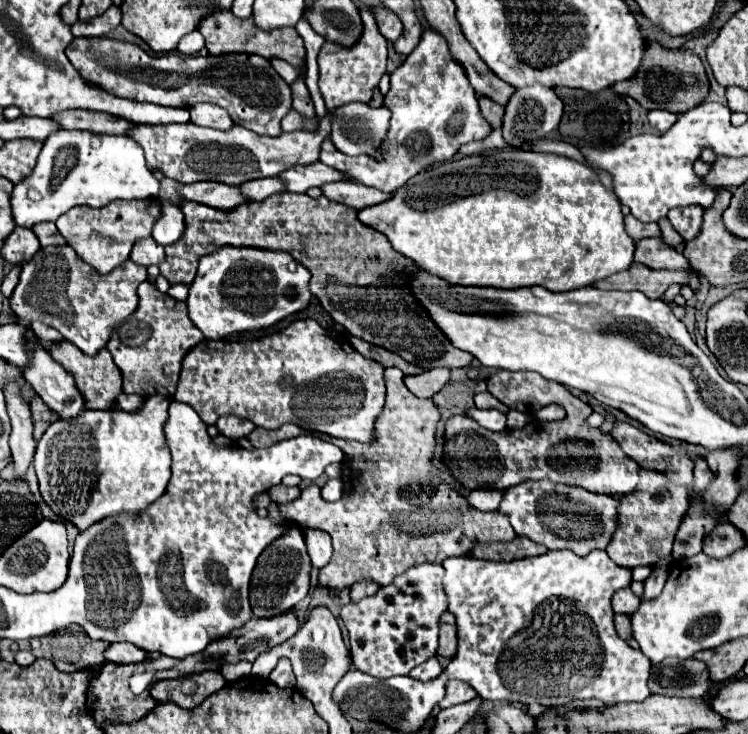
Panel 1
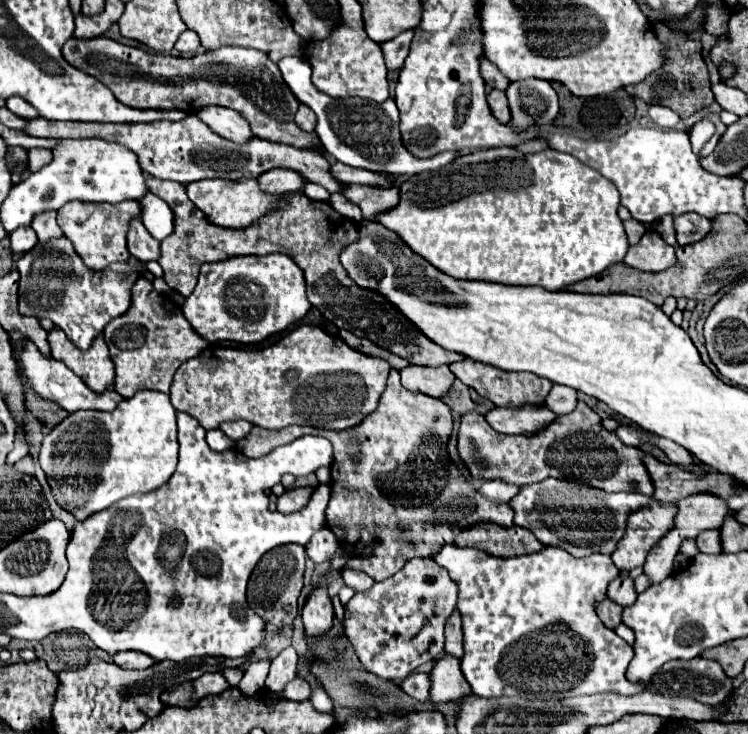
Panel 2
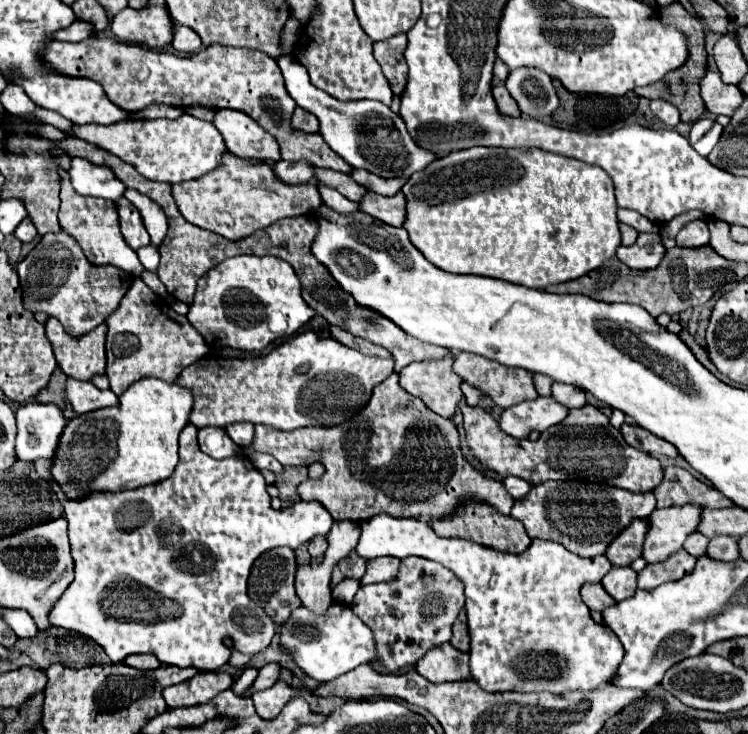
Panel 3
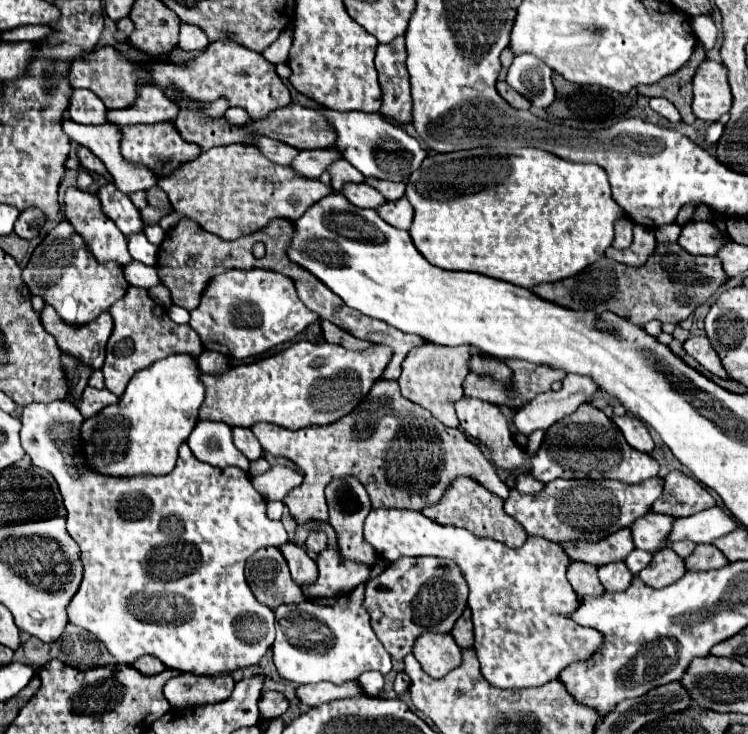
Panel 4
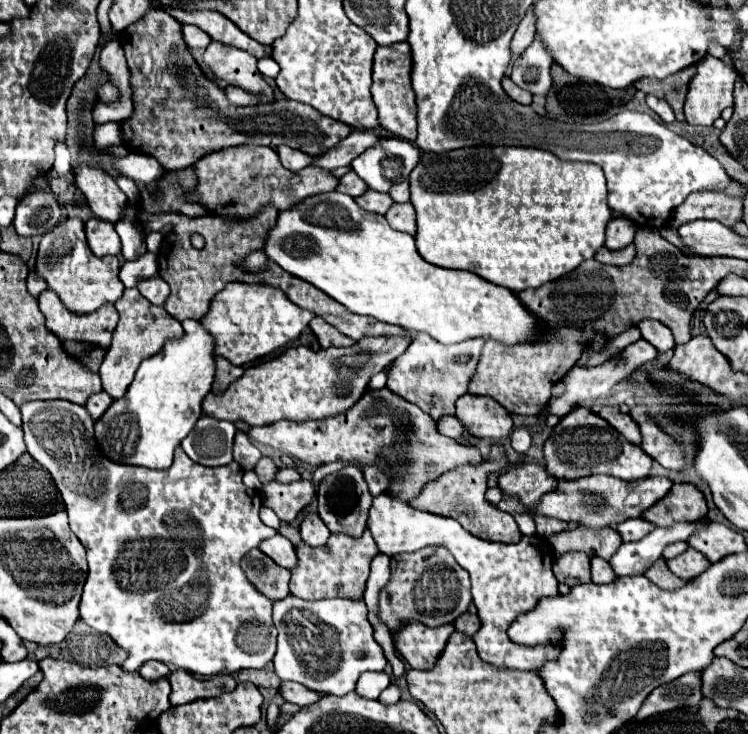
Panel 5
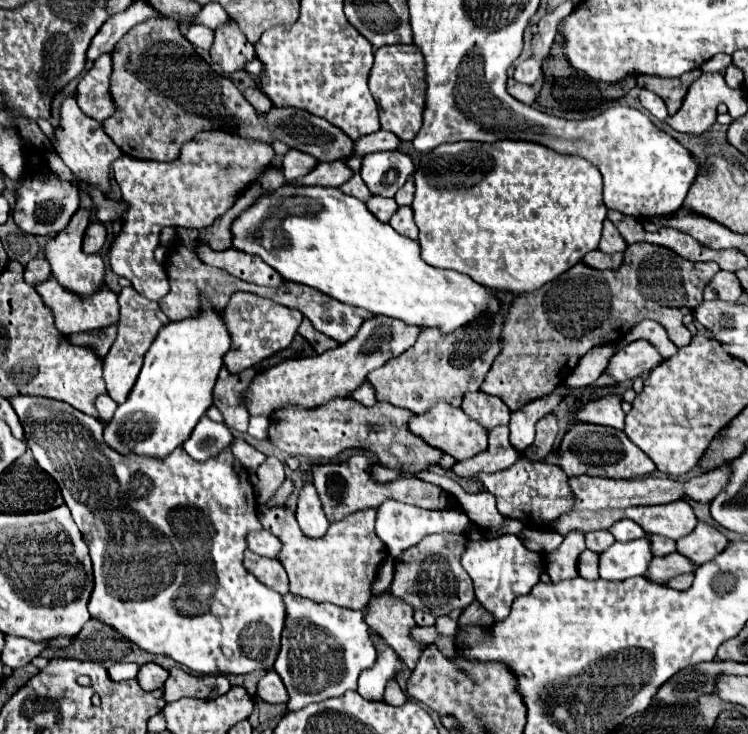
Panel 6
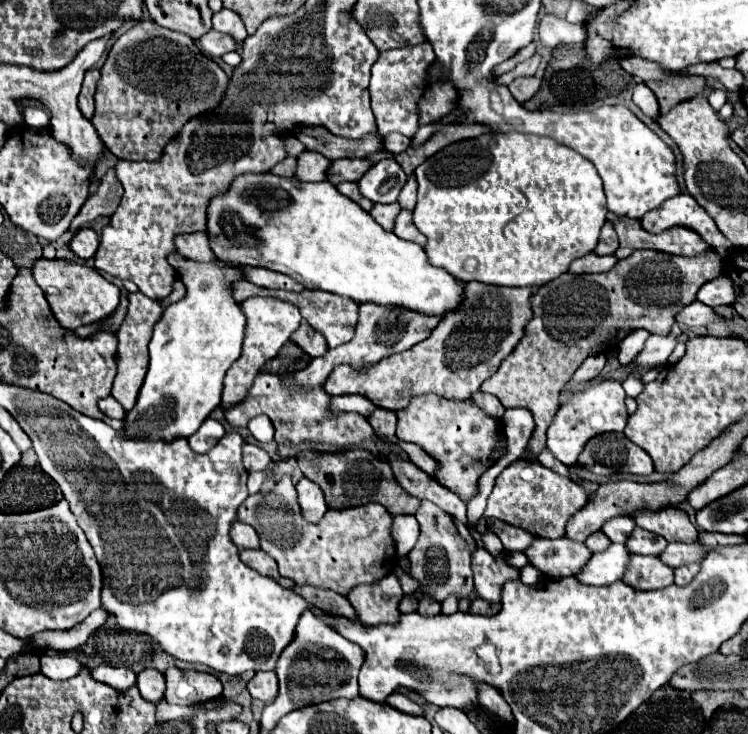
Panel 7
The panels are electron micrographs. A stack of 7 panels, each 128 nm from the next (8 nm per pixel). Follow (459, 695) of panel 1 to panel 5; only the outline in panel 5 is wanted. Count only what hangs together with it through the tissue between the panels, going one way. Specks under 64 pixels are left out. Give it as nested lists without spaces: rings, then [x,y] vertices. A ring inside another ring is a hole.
[[[416,620],[404,626],[406,628],[400,628],[400,632],[392,636],[398,654],[404,658],[404,662],[410,664],[410,668],[432,668],[450,634],[454,632],[454,626],[444,624],[440,628],[428,628],[424,624],[416,624]]]

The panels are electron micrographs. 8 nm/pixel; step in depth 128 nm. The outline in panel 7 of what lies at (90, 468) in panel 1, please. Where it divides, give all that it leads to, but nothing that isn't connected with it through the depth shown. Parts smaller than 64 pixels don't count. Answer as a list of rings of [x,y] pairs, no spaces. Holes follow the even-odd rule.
[[[270,172],[238,176],[226,194],[214,196],[208,204],[206,232],[216,262],[194,262],[180,254],[170,254],[168,262],[186,286],[186,296],[164,308],[162,318],[154,326],[150,340],[150,366],[142,384],[136,406],[126,414],[126,436],[134,440],[166,440],[176,436],[192,436],[204,418],[220,406],[222,380],[226,370],[238,360],[244,342],[246,316],[232,296],[232,284],[244,280],[244,266],[256,266],[282,272],[306,288],[322,288],[346,296],[354,302],[376,302],[404,306],[428,316],[442,316],[452,312],[462,300],[462,286],[446,270],[428,262],[422,246],[400,240],[394,232],[386,232],[374,218],[360,210],[356,202],[348,200],[330,182],[300,182],[296,178],[282,178]]]

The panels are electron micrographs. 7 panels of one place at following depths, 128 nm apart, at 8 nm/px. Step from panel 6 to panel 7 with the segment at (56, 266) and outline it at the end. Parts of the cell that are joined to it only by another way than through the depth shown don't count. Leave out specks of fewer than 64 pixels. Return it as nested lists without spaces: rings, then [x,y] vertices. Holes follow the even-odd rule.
[[[110,168],[100,180],[96,196],[90,196],[84,202],[84,206],[80,208],[80,212],[74,218],[70,230],[76,232],[76,230],[80,230],[82,226],[88,226],[92,220],[96,220],[100,216],[110,216],[114,212],[114,208],[120,204],[120,198],[122,198],[122,184],[116,176],[116,170]]]

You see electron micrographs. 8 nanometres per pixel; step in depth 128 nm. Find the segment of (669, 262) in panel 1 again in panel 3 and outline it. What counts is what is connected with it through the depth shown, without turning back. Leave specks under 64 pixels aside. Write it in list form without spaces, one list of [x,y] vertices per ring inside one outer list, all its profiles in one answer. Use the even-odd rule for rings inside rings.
[[[638,234],[638,240],[632,246],[620,246],[616,256],[632,270],[652,270],[664,258],[666,248],[660,242],[658,234]]]

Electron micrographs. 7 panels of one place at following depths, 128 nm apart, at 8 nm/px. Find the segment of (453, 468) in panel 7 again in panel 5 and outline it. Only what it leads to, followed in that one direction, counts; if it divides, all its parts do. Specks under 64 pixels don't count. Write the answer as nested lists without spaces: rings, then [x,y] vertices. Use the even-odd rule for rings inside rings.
[[[444,416],[444,420],[436,420],[436,426],[438,426],[438,432],[448,438],[456,438],[456,440],[472,438],[472,434],[468,430],[464,430],[464,424],[460,424],[456,420],[456,416]]]

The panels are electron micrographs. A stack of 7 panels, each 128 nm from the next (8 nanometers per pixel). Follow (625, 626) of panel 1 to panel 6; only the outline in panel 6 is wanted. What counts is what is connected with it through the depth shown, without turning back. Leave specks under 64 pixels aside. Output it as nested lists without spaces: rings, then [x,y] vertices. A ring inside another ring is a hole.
[[[568,532],[564,536],[564,542],[560,544],[560,548],[554,550],[552,554],[548,554],[548,566],[545,569],[550,580],[560,582],[560,580],[578,576],[576,562],[584,550],[586,550],[584,534],[582,532]]]

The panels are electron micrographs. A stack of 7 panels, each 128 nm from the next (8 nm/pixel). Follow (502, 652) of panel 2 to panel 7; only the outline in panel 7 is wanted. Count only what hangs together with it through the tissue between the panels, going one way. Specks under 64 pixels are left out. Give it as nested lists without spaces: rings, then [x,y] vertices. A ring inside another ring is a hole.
[[[394,516],[392,520],[392,536],[396,540],[396,550],[400,556],[406,556],[416,544],[420,534],[420,526],[414,516]],[[476,548],[472,554],[472,570],[474,570],[474,588],[476,592],[490,602],[500,600],[502,584],[506,580],[518,580],[518,568],[506,564],[504,554],[492,558],[486,548]]]

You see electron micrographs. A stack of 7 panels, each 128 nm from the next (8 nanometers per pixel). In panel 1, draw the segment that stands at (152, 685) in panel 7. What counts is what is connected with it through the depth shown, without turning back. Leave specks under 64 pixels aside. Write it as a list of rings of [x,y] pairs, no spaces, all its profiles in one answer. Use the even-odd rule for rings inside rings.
[[[122,642],[122,644],[110,644],[104,652],[106,660],[108,658],[114,658],[110,662],[114,664],[138,664],[138,662],[144,662],[148,656],[144,650],[136,648],[134,644],[128,644],[128,642]],[[118,658],[118,660],[116,660]]]

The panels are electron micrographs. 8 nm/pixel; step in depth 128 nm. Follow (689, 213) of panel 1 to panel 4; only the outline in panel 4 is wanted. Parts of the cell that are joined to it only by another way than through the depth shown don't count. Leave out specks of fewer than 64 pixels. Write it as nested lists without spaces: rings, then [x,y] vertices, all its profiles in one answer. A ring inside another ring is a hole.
[[[688,222],[682,226],[678,244],[694,256],[716,256],[728,242],[728,236],[716,228],[714,222]]]

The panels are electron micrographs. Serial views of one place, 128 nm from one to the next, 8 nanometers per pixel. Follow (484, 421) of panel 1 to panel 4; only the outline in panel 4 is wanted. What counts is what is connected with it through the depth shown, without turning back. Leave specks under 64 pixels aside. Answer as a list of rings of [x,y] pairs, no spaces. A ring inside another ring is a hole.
[[[568,374],[564,378],[562,390],[558,392],[550,390],[550,392],[538,394],[524,408],[516,410],[514,426],[518,428],[520,434],[526,434],[526,436],[534,430],[546,430],[554,422],[572,414],[580,404],[590,402],[596,392],[598,392],[596,382],[590,376]]]

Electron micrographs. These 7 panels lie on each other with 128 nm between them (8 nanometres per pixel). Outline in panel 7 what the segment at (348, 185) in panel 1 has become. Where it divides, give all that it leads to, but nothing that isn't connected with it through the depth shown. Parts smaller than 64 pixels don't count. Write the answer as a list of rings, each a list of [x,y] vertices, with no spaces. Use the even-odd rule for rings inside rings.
[[[402,210],[398,216],[396,216],[396,228],[394,228],[394,234],[402,240],[412,240],[420,246],[426,244],[426,236],[422,232],[418,232],[418,228],[414,226],[412,222],[412,212],[410,210]]]

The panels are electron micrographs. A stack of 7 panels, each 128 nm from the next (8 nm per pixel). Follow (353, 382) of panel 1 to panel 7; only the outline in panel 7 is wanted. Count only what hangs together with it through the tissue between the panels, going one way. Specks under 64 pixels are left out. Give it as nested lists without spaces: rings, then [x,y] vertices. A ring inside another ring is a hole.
[[[360,304],[356,336],[348,344],[328,350],[324,356],[314,358],[304,370],[290,374],[290,376],[282,376],[282,380],[286,386],[292,386],[292,384],[322,386],[334,366],[350,364],[354,368],[362,368],[364,364],[366,366],[376,364],[390,354],[400,354],[404,350],[410,350],[414,344],[426,340],[440,320],[442,316],[420,316],[420,312],[408,312],[408,308],[380,308],[380,304]]]

